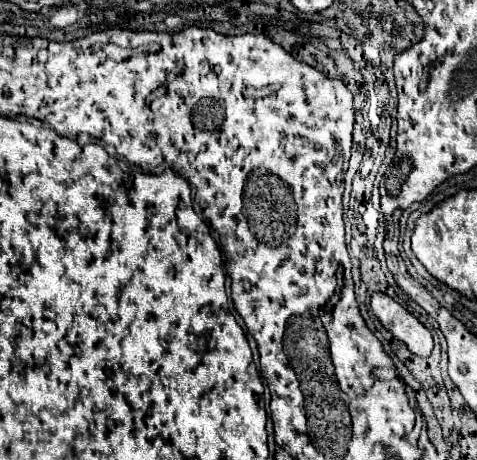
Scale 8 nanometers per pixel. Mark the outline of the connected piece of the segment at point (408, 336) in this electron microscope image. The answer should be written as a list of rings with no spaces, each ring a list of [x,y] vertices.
[[[374,292],[370,300],[370,308],[376,314],[376,318],[382,322],[382,326],[400,342],[408,346],[410,352],[416,356],[430,356],[432,352],[432,334],[428,328],[414,318],[402,304],[398,304],[394,298],[390,298],[384,292]]]

